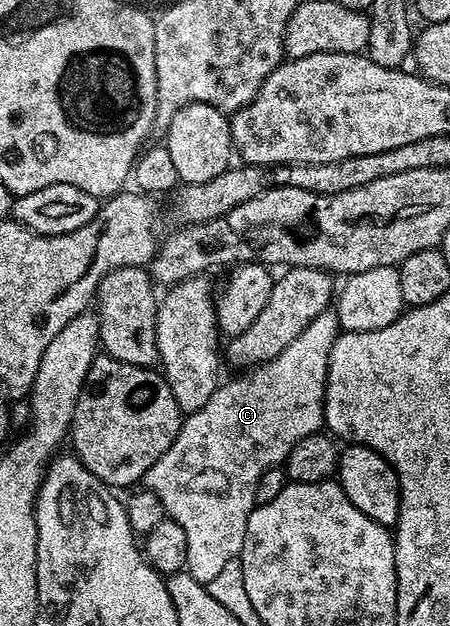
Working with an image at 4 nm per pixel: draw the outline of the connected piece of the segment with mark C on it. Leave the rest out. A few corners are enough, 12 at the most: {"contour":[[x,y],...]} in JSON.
{"contour":[[339,323],[182,419],[148,491],[208,586],[240,557],[255,486],[322,431]]}

